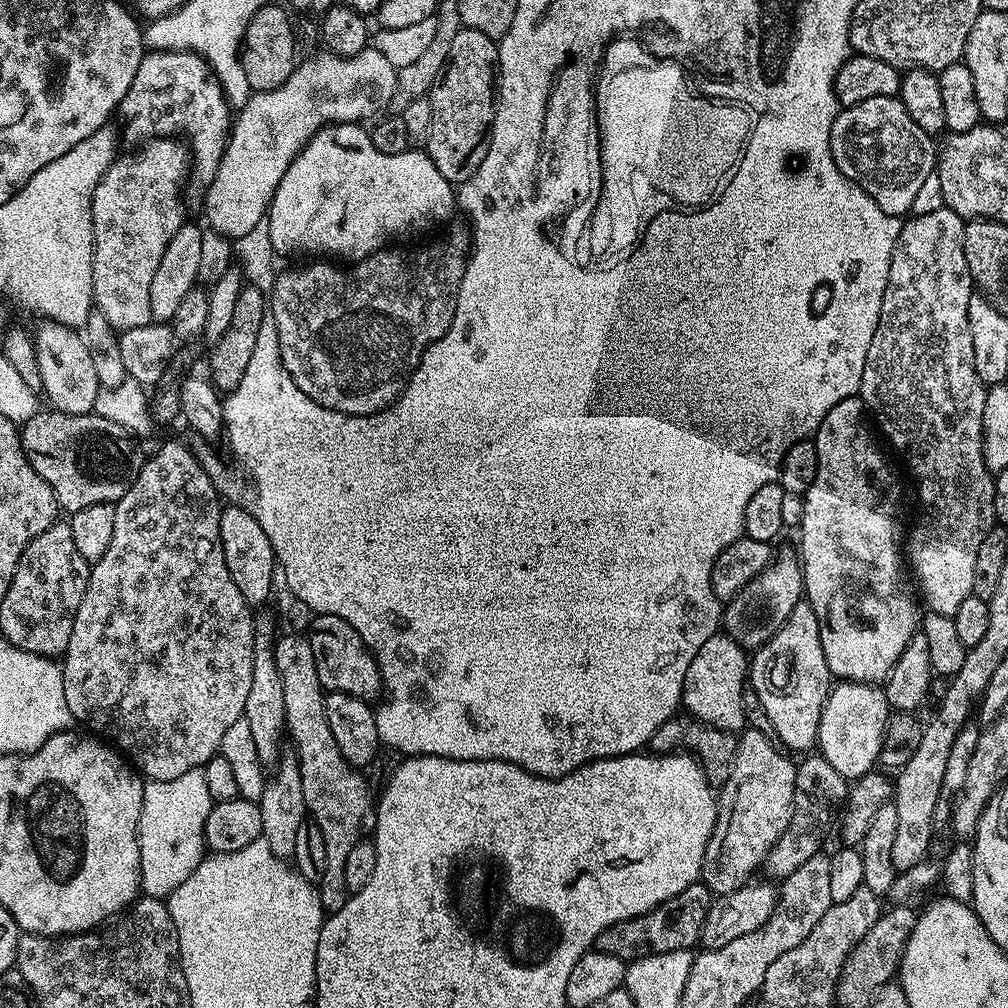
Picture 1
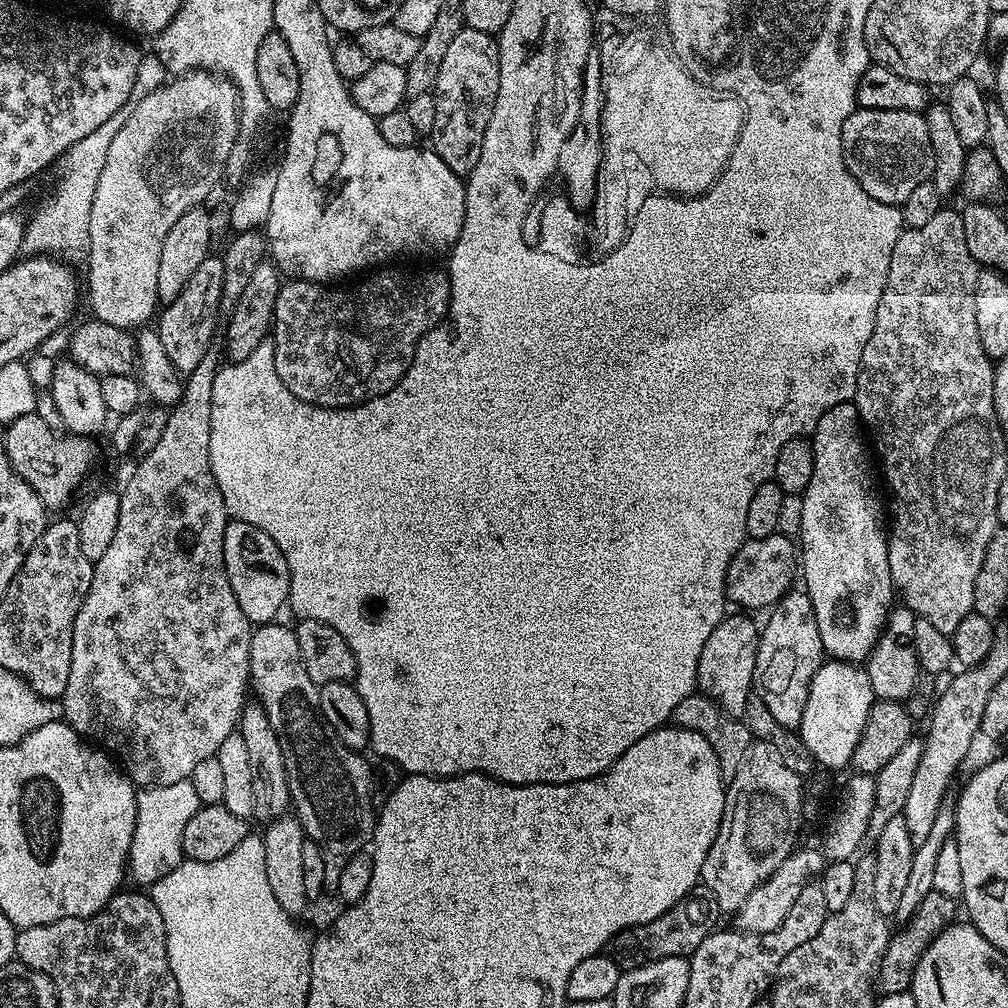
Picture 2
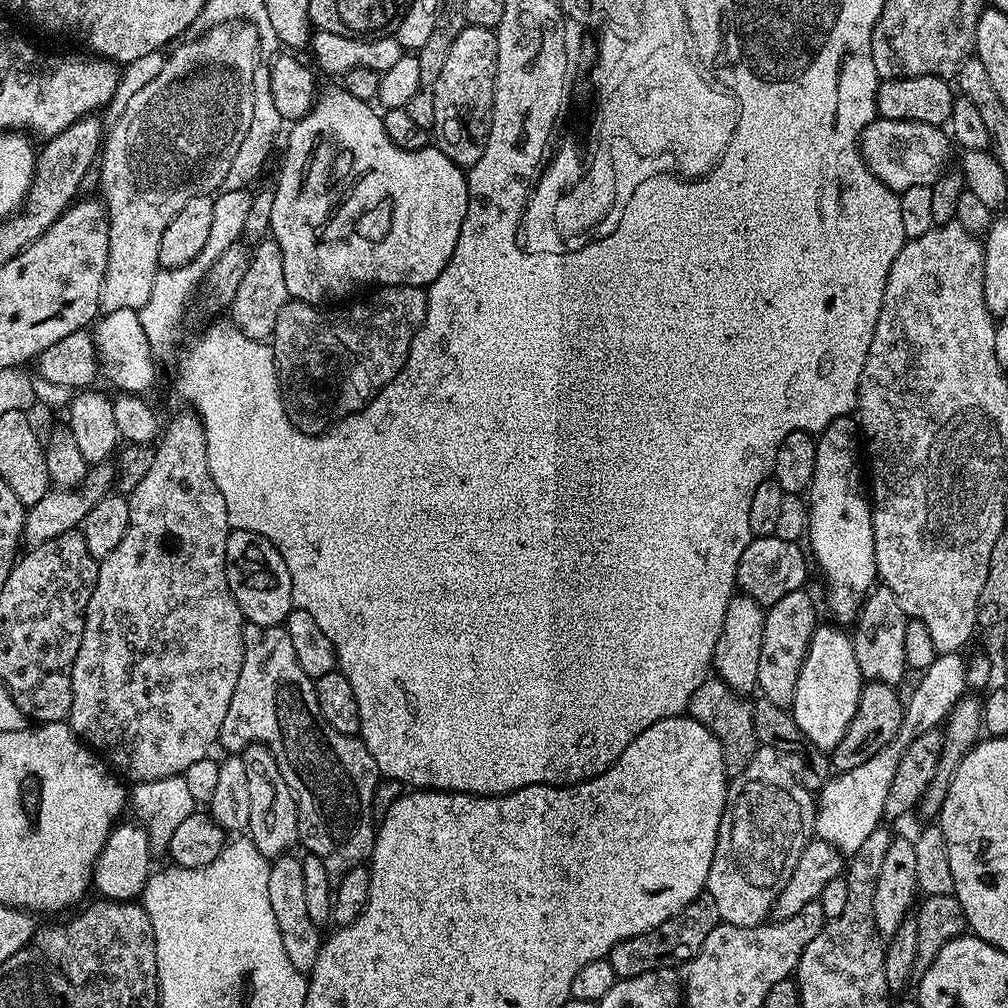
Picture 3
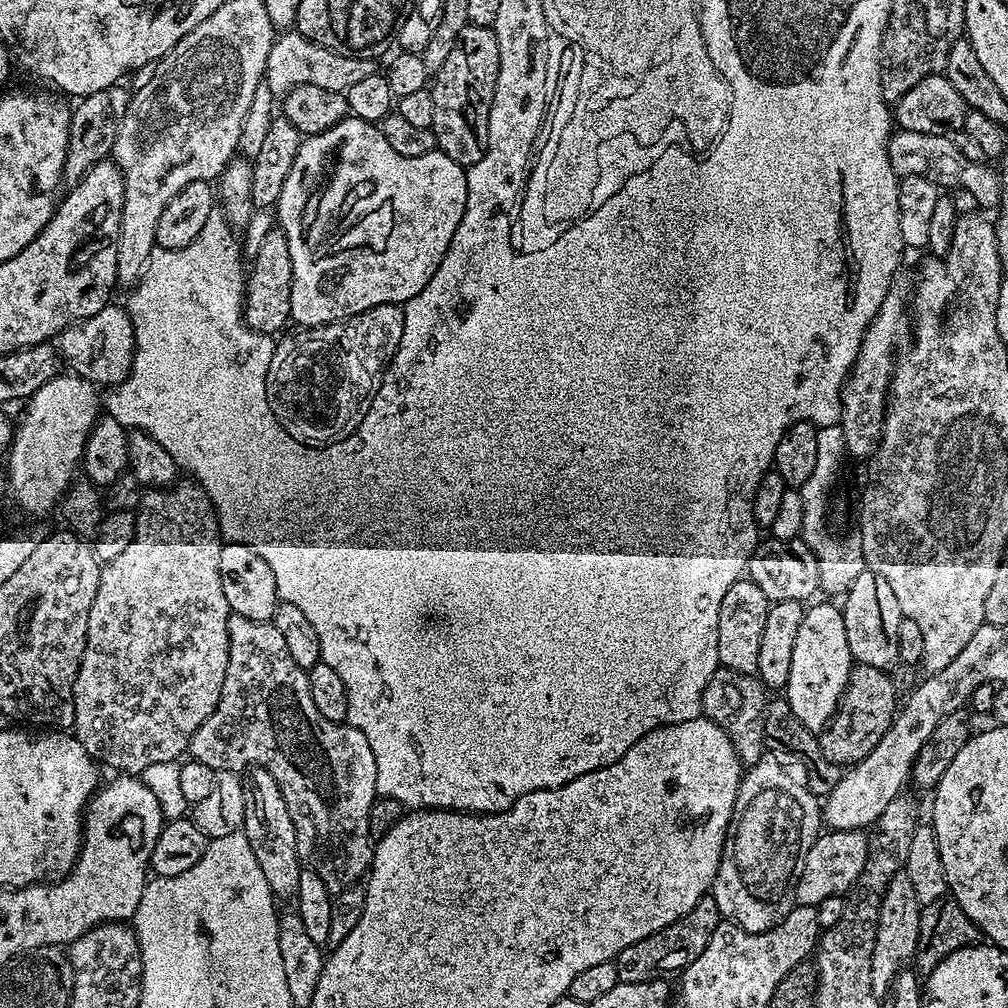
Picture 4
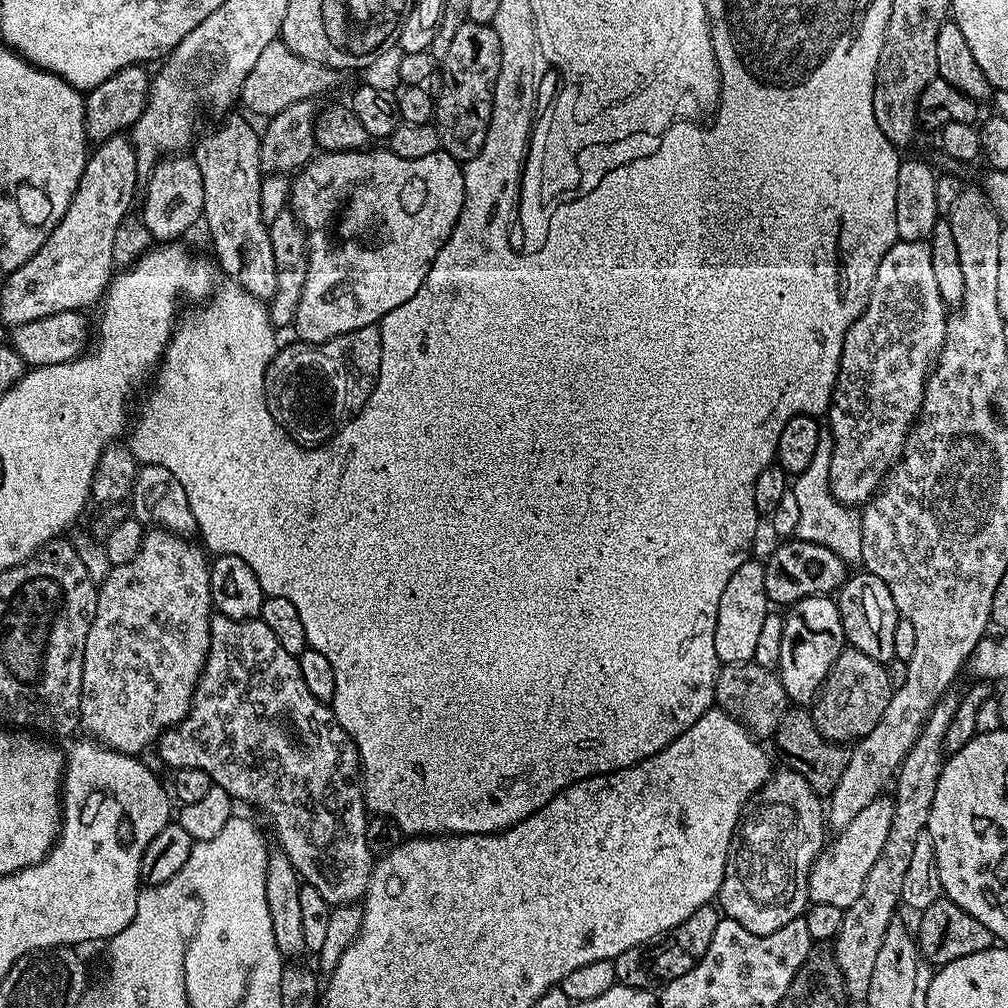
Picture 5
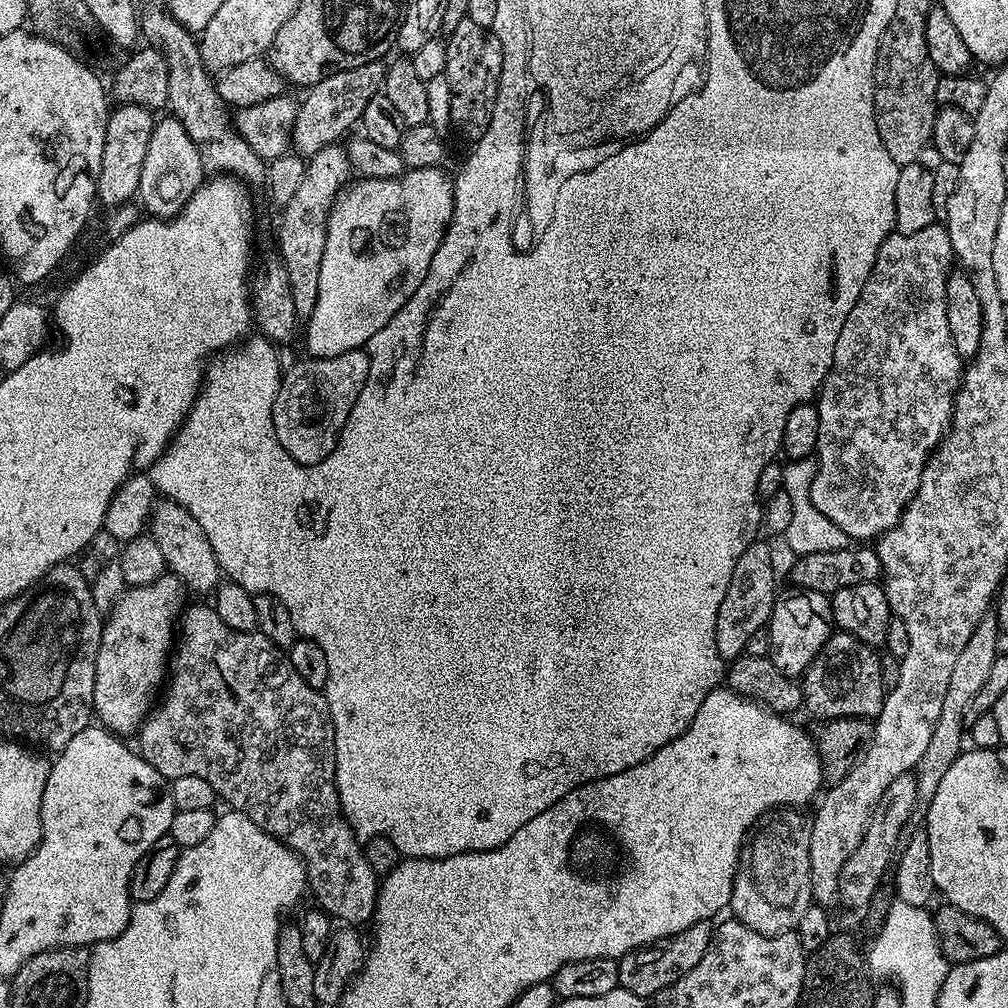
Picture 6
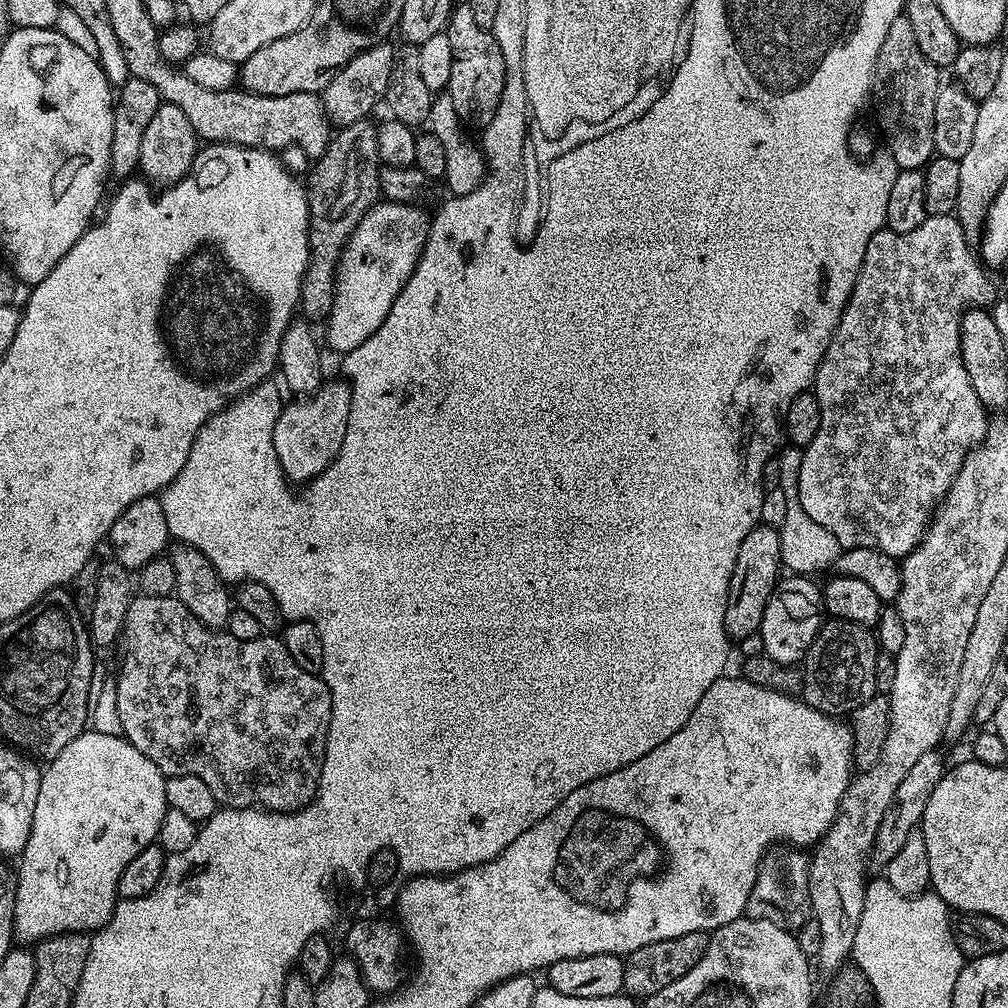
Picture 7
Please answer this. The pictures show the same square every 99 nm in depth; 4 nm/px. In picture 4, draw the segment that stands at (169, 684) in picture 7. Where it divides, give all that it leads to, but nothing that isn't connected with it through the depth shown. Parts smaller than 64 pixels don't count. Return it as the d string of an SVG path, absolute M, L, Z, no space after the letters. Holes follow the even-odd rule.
M232 614L228 617L228 633L230 650L222 694L218 706L214 706L214 714L202 722L188 743L191 759L217 770L244 770L249 766L270 770L294 822L296 853L301 865L318 874L330 893L351 888L372 866L374 835L368 829L368 819L372 816L372 803L378 800L374 750L370 750L366 734L351 723L335 724L330 718L322 718L314 706L314 698L310 698L307 671L290 658L282 633L272 623Z

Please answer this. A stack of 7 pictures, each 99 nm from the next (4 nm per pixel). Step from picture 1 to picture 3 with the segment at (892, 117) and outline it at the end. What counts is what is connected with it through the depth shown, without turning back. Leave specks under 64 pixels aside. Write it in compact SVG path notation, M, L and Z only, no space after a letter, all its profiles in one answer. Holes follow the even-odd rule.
M877 118L865 126L859 146L860 157L866 162L868 171L883 187L899 194L910 186L931 186L945 175L949 167L948 144L949 133L935 124Z

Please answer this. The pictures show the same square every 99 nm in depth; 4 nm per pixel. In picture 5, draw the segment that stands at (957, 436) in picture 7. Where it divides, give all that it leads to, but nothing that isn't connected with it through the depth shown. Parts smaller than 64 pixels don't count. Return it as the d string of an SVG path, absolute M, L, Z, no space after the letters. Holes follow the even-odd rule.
M897 239L894 247L886 250L886 258L878 262L878 274L874 278L870 298L842 342L840 369L832 391L832 403L828 405L826 413L826 428L832 433L834 446L830 460L830 490L839 504L867 504L879 492L884 477L893 465L904 455L904 441L908 439L912 425L920 414L924 401L924 381L929 374L927 367L916 368L916 352L920 352L921 358L928 362L935 361L944 344L944 331L947 328L946 305L938 294L929 245L923 240L906 242Z

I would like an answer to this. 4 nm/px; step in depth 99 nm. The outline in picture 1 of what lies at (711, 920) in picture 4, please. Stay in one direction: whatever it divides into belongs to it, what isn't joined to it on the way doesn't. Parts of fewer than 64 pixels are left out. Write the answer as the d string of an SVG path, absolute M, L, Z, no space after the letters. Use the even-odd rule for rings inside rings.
M702 882L686 886L682 894L678 894L672 900L664 900L646 914L614 922L614 926L602 930L602 934L596 936L595 951L614 954L614 958L625 962L631 962L640 956L657 956L667 952L687 953L700 944L706 914L713 899L714 893Z

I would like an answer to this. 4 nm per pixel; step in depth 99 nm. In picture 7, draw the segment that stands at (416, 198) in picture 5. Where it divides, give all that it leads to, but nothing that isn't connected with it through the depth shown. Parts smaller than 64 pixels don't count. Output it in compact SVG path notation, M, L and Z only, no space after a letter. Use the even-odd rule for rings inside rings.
M392 200L378 202L358 222L358 226L352 231L352 237L344 247L340 263L336 266L336 293L326 321L328 344L334 351L346 354L362 346L362 342L366 342L366 338L370 338L370 334L374 334L374 330L378 330L382 322L386 322L390 306L394 306L402 286L406 286L410 274L414 274L420 253L424 251L424 244L428 240L429 223L429 213L424 213L420 206L395 204Z

